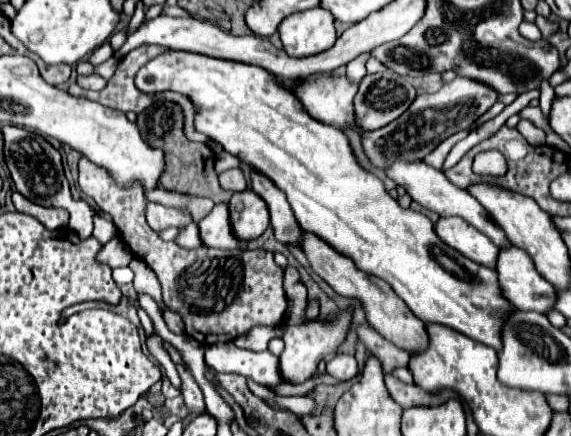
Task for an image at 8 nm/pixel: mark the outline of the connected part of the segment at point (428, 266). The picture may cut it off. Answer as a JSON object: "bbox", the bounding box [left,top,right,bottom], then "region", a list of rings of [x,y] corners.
{"bbox":[136,51,512,351],"region":[[[164,51],[138,71],[136,87],[144,93],[176,91],[186,95],[196,109],[196,131],[220,143],[224,151],[236,155],[244,165],[262,173],[276,187],[280,187],[280,191],[286,193],[292,211],[296,217],[300,217],[300,227],[306,233],[320,237],[332,249],[350,257],[360,271],[368,271],[368,275],[384,279],[418,319],[446,325],[500,351],[498,317],[504,315],[504,311],[512,311],[512,305],[506,299],[500,299],[500,287],[496,287],[494,269],[472,263],[470,259],[464,259],[464,255],[440,243],[432,221],[422,213],[402,209],[398,201],[386,193],[384,183],[374,173],[360,167],[350,139],[338,127],[314,121],[308,113],[304,113],[292,91],[284,89],[272,73],[254,65],[232,63],[202,53]]]}

